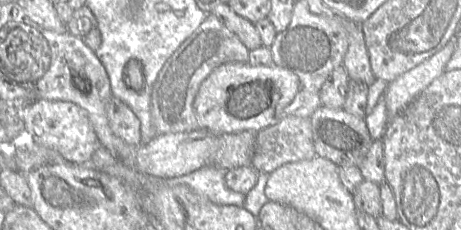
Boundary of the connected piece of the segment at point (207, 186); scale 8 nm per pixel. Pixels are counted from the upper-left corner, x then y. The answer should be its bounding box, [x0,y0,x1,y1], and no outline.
[166,165,246,207]

